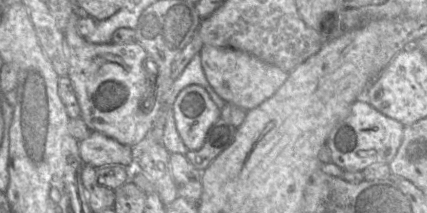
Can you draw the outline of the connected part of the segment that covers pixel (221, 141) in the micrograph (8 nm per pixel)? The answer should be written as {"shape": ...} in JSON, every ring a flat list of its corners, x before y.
{"shape":[[220,117,210,127,202,148,197,151,188,150,185,156,196,169,205,170,222,151,232,144,236,129]]}

